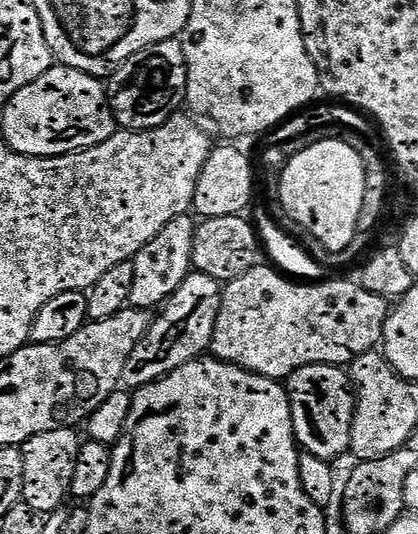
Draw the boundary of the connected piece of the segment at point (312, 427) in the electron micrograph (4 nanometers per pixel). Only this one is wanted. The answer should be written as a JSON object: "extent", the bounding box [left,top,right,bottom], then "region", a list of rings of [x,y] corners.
{"extent":[285,365,355,462],"region":[[[337,365],[301,367],[286,377],[285,388],[300,450],[317,455],[317,459],[338,462],[338,457],[350,450],[355,418],[355,395],[348,370]]]}

